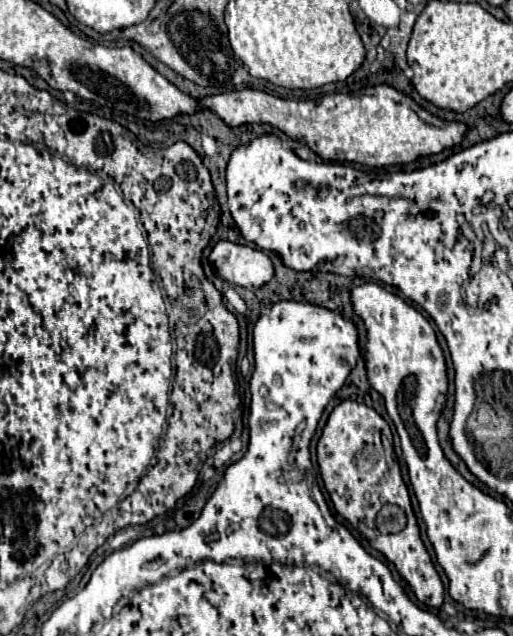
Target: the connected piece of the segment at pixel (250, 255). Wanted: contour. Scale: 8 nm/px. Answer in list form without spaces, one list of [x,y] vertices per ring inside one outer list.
[[[218,241],[210,253],[210,261],[216,267],[216,275],[232,285],[262,287],[274,277],[272,259],[248,245]]]

